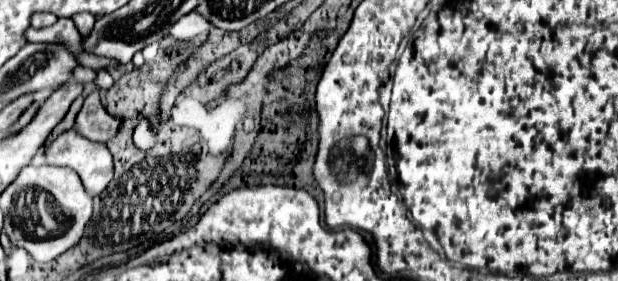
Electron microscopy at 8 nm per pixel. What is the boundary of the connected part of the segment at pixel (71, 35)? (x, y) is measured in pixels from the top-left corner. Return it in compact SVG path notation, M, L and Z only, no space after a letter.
M59 18L49 28L29 28L29 42L53 42L53 40L65 40L65 44L79 44L81 34L71 18Z

